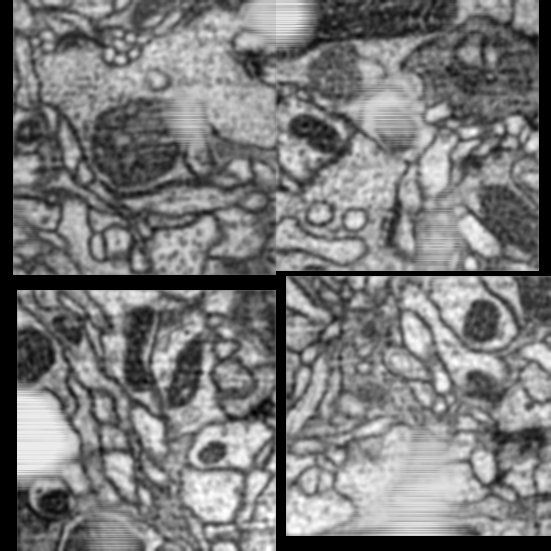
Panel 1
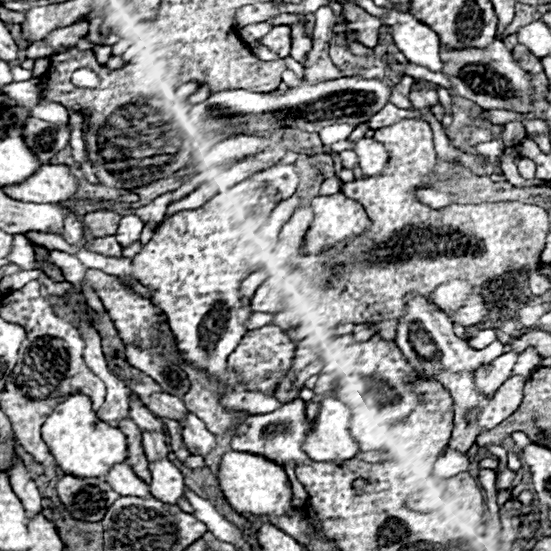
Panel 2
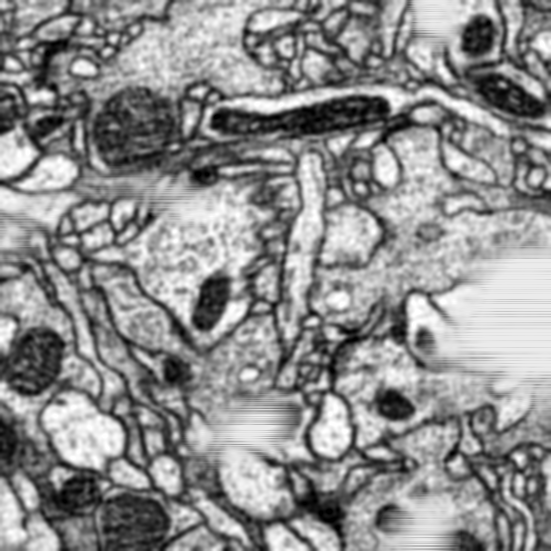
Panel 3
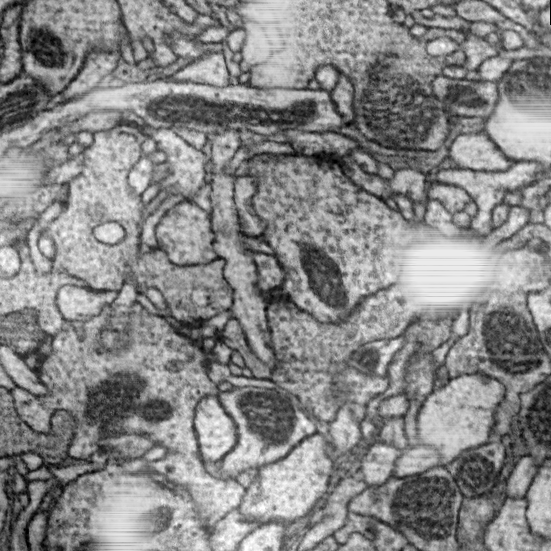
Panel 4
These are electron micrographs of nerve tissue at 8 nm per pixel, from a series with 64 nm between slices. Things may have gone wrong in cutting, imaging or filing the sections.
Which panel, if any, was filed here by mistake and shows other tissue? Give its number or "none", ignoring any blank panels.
none

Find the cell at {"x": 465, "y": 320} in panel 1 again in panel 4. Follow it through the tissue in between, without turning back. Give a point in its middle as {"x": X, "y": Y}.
{"x": 55, "y": 31}

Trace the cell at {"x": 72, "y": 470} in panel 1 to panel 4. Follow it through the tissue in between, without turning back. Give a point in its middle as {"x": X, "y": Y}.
{"x": 413, "y": 461}

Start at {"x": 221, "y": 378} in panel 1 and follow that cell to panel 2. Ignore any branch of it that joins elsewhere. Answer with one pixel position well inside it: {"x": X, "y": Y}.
{"x": 264, "y": 356}

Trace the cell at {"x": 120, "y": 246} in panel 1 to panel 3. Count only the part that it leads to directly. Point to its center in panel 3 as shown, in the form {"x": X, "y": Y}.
{"x": 124, "y": 212}

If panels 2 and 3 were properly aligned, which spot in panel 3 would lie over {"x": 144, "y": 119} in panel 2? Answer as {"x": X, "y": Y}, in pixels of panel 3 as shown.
{"x": 137, "y": 111}

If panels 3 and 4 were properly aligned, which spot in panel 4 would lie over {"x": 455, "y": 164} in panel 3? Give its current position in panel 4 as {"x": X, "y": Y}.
{"x": 79, "y": 168}

